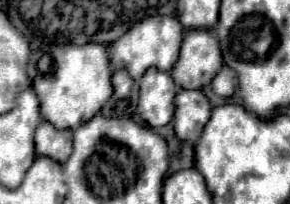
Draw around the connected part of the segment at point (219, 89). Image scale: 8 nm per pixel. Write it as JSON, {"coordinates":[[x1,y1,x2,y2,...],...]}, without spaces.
{"coordinates":[[227,65,215,75,211,83,213,93,219,97,231,97,235,93,235,87,237,87,237,73]]}

